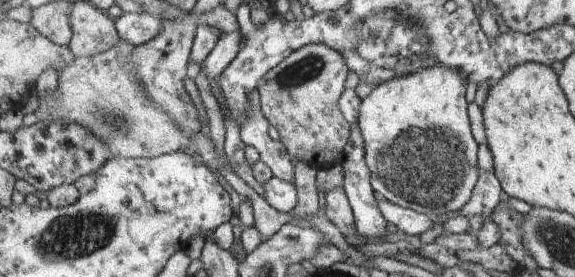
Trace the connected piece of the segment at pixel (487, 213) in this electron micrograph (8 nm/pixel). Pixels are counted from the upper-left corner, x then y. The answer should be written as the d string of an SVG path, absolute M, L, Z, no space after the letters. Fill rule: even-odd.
M482 171L477 187L474 188L473 196L460 210L460 214L468 217L481 215L483 218L490 219L504 198L505 192L502 183L495 172Z

